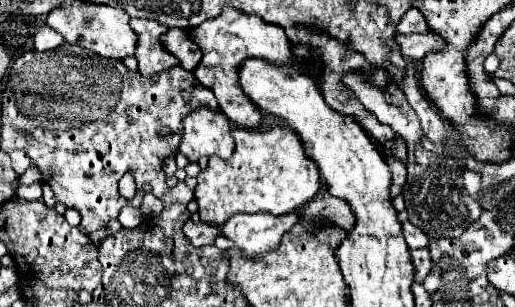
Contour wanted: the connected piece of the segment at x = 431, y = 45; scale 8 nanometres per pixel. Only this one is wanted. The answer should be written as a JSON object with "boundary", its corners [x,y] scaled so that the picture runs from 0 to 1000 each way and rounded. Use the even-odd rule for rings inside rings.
{"boundary":[[[837,101],[829,114],[767,114],[767,127],[779,147],[783,186],[798,186],[806,199],[817,199],[825,173],[860,160],[860,134],[852,134],[852,114]]]}

